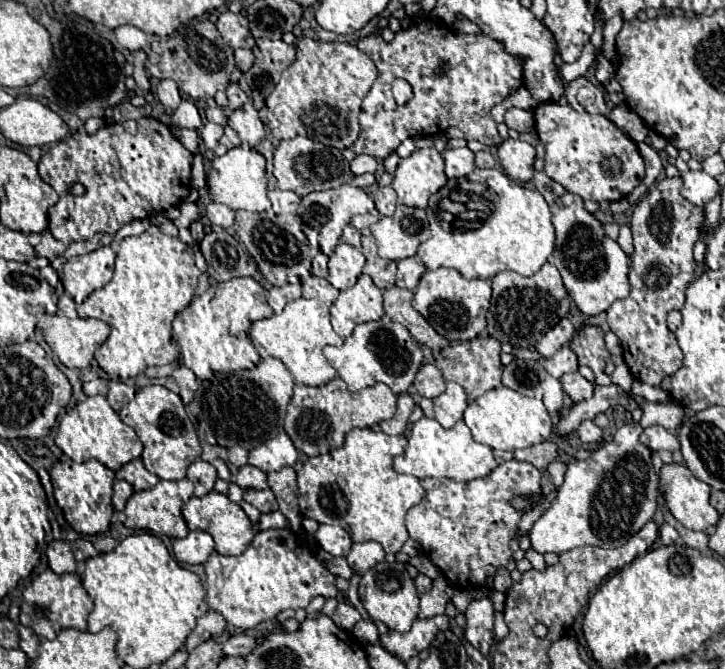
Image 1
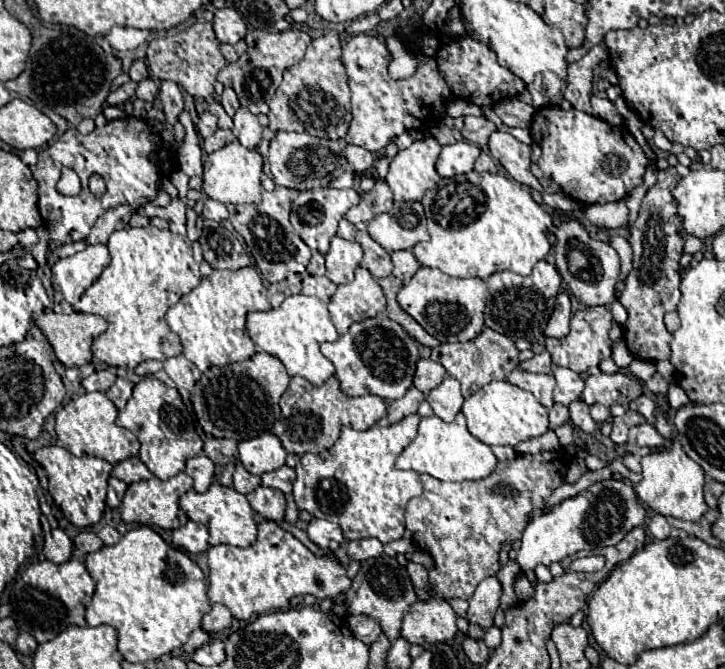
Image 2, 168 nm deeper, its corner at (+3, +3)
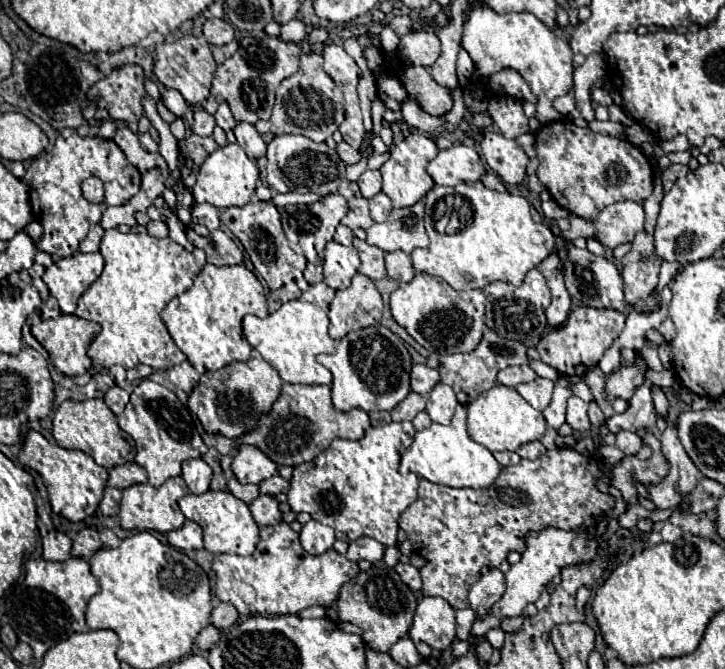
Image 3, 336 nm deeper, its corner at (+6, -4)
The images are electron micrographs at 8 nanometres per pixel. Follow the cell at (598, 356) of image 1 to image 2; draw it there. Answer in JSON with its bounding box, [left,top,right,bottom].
[545,307,613,373]

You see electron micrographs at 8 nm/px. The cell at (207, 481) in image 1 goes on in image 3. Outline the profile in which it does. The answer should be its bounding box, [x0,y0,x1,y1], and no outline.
[182,458,212,494]

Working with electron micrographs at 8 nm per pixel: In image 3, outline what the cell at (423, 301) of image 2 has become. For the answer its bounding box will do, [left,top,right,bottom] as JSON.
[390,274,486,354]

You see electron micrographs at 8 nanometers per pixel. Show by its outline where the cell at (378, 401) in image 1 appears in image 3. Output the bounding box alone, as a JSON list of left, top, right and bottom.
[224,384,370,472]

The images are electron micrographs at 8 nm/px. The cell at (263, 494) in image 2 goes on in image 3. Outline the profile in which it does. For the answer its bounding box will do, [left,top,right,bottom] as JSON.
[250,494,282,526]

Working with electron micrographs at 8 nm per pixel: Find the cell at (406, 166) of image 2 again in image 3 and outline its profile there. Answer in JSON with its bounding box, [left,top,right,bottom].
[380,132,438,208]

